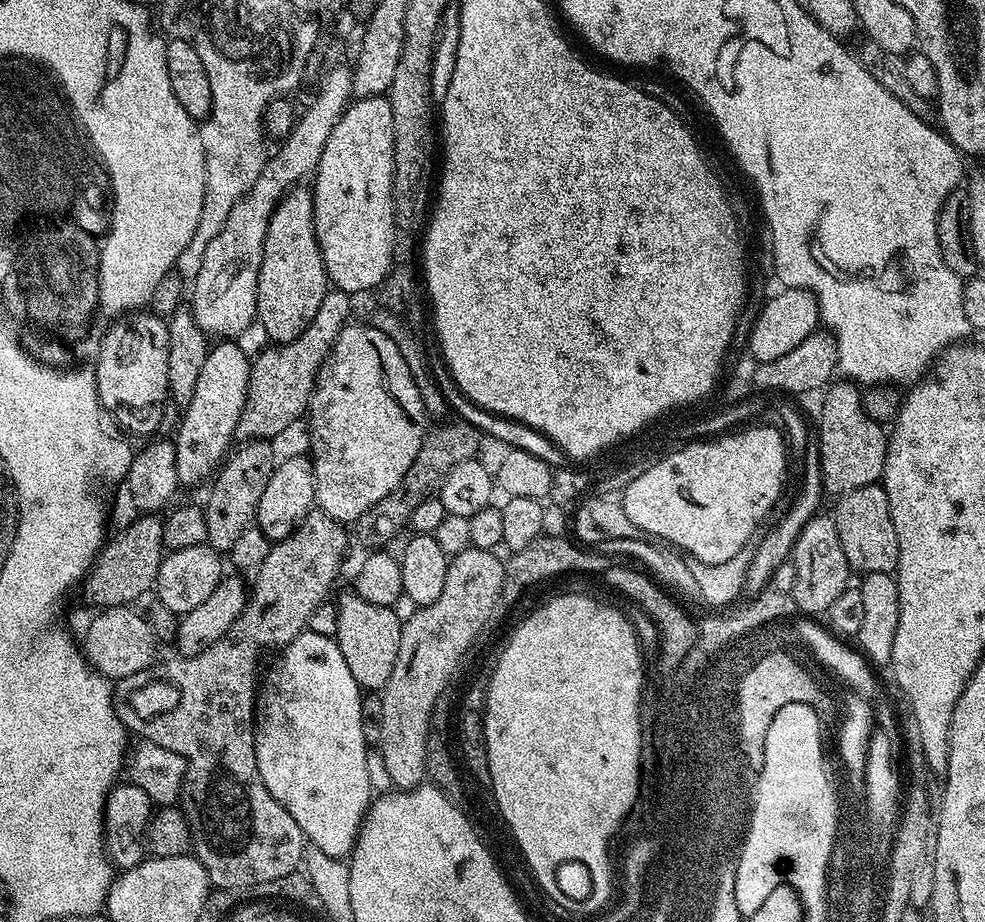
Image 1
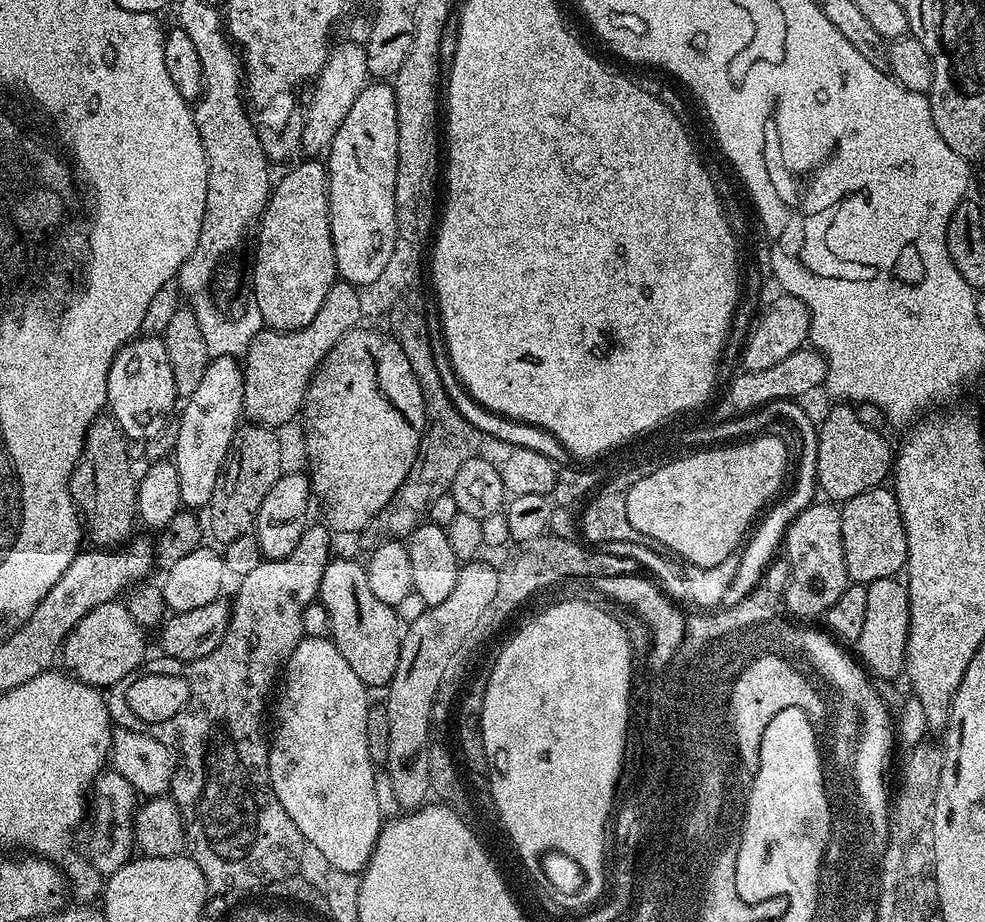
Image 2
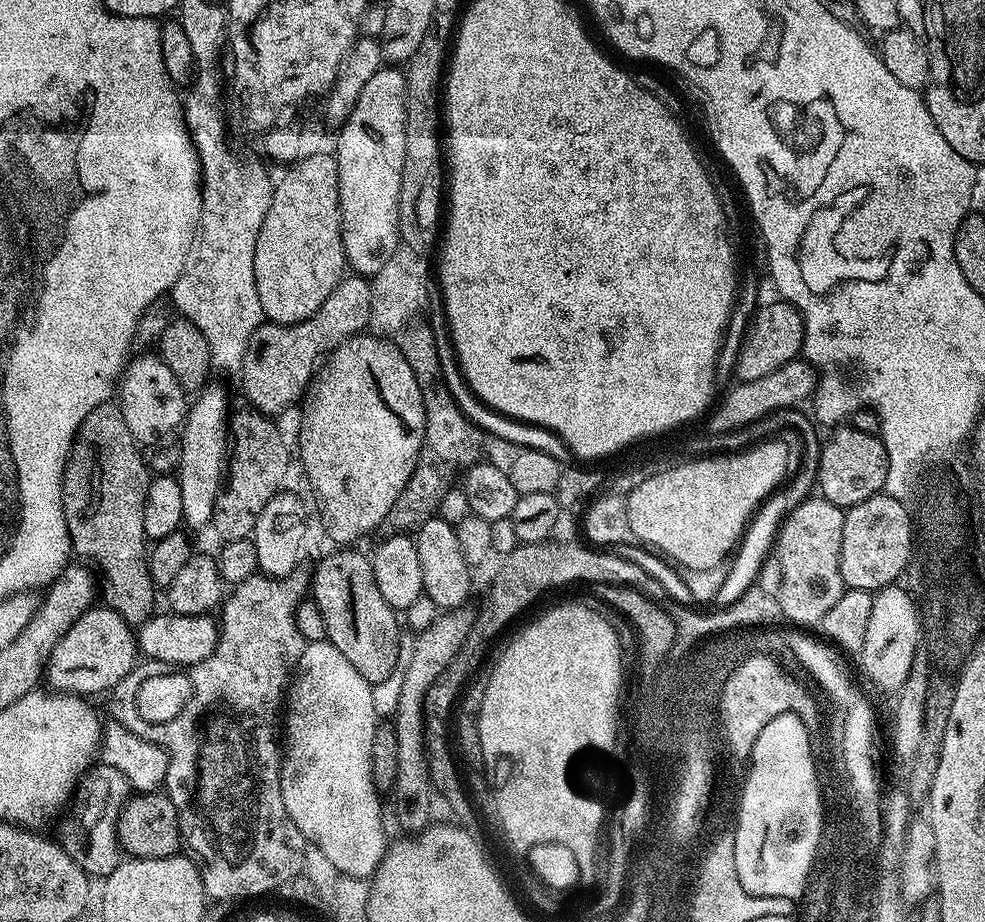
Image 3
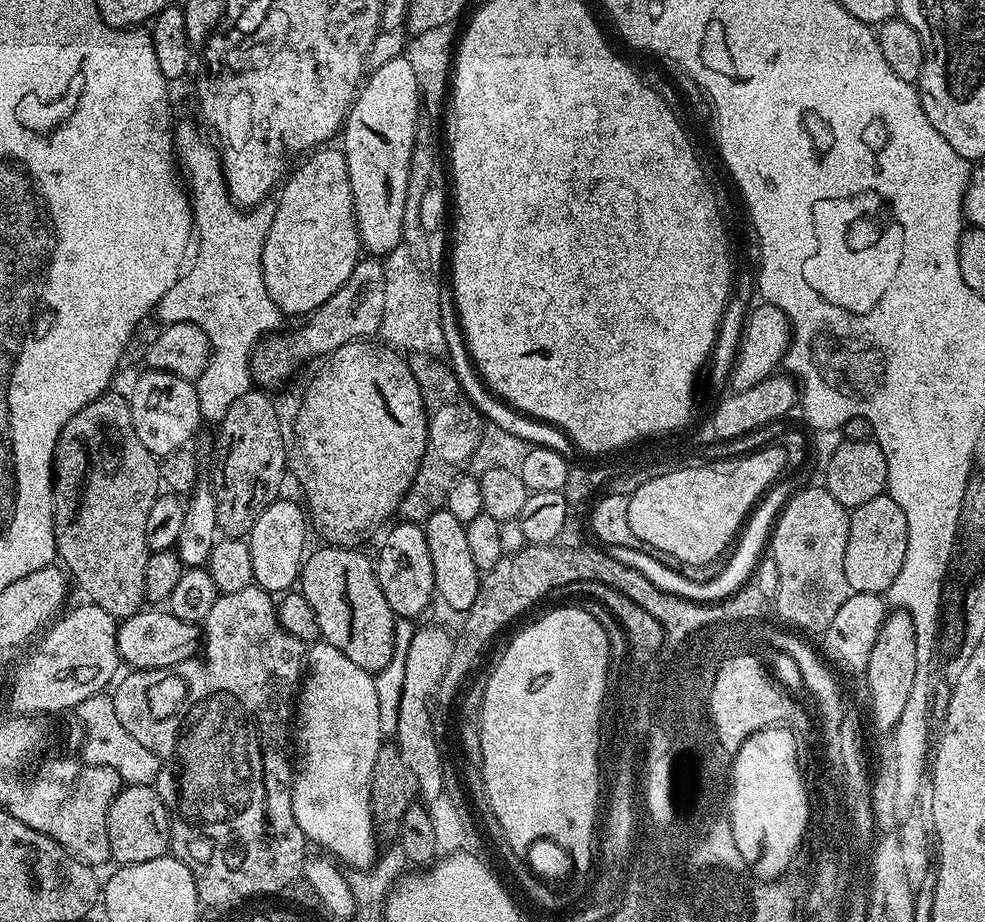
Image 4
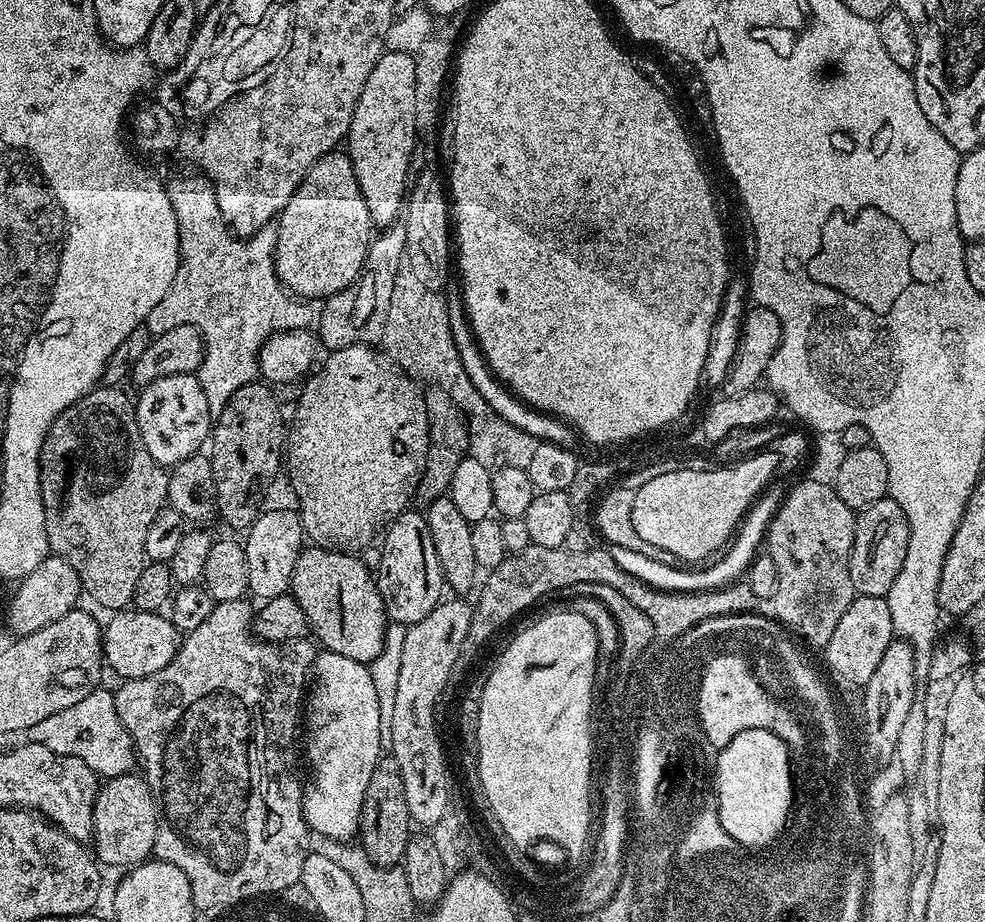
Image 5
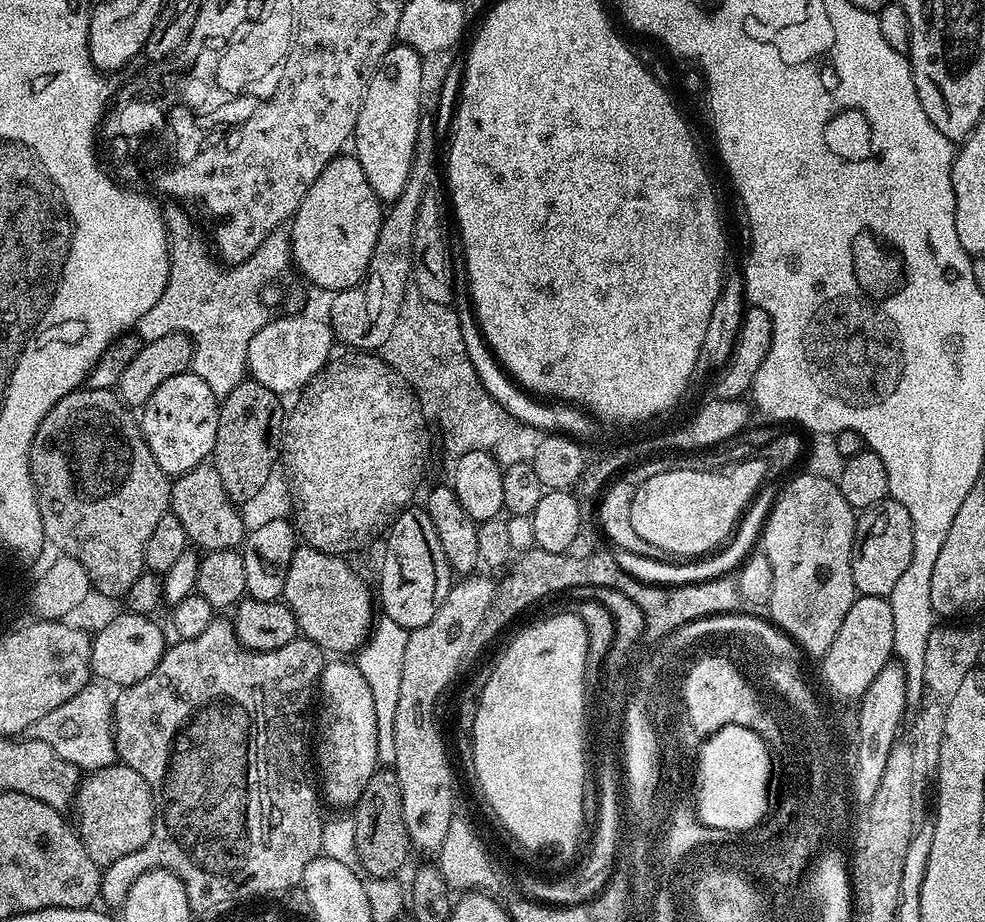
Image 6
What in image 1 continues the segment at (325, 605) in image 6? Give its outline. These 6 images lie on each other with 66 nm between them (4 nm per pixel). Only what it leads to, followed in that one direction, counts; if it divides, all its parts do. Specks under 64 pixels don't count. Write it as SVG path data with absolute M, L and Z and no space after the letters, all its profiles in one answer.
M355 594L338 600L338 634L334 639L342 650L342 658L346 658L346 666L350 666L350 674L354 674L361 689L382 690L390 678L390 670L394 670L402 623L402 616L396 610L392 606L366 602Z

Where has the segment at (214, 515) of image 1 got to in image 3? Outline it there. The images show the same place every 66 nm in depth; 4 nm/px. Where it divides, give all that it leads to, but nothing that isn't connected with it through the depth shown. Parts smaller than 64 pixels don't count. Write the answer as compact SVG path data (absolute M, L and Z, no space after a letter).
M244 406L241 412L233 411L228 421L228 455L226 457L226 475L220 485L220 493L214 502L211 531L216 531L221 541L247 540L258 522L258 514L266 510L266 502L281 491L284 475L288 472L288 448L280 428L271 415Z

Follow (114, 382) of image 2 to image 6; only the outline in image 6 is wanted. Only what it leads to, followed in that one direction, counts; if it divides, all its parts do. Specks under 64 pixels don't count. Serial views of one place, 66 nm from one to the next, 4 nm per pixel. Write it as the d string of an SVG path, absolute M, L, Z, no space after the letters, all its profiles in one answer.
M190 370L179 372L174 378L166 378L158 390L154 390L151 398L142 406L138 419L144 431L146 442L150 446L150 454L162 466L162 470L170 478L184 472L194 470L194 466L205 463L214 450L214 442L218 434L218 418L220 406L218 397L212 393L210 386L202 382Z

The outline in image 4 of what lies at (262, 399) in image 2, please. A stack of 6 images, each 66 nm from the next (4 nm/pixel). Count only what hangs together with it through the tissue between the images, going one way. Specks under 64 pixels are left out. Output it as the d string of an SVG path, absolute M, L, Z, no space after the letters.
M373 258L361 259L357 264L355 270L350 274L350 278L345 284L337 290L330 298L326 298L326 302L322 307L317 308L314 315L301 328L296 328L293 332L288 332L285 336L281 334L269 334L257 344L256 349L252 351L252 378L253 381L261 389L272 390L275 384L280 384L283 380L288 380L296 372L296 367L299 366L303 360L310 361L321 353L321 349L336 350L337 344L341 341L347 340L348 336L363 335L363 332L376 332L376 321L380 317L381 308L381 281L380 269L377 268L378 262Z

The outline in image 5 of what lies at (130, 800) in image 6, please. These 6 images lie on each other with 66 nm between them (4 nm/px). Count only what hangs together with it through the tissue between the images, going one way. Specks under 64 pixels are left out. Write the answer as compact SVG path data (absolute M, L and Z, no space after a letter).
M140 774L113 776L100 785L94 802L94 826L91 843L96 844L94 855L101 865L113 864L116 868L143 864L155 853L162 816L152 787Z

